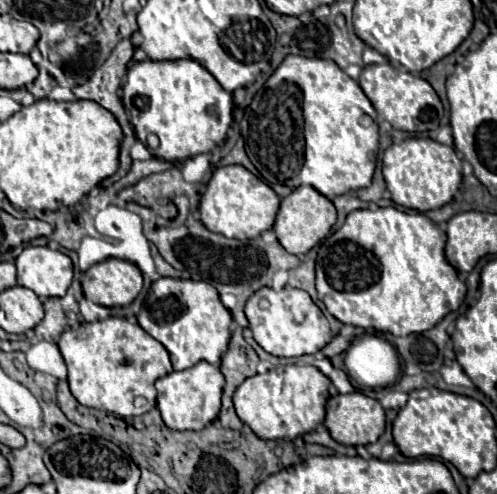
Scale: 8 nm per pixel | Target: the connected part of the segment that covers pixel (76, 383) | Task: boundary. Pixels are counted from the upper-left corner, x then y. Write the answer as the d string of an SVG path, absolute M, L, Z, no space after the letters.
M118 316L70 328L58 338L58 348L68 366L72 396L84 406L118 416L140 416L152 410L157 401L154 382L172 372L168 350L138 324Z

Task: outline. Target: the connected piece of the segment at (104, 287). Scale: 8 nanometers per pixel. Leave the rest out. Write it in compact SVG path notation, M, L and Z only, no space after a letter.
M108 258L82 274L82 290L96 304L108 308L128 306L142 290L142 272L128 260Z

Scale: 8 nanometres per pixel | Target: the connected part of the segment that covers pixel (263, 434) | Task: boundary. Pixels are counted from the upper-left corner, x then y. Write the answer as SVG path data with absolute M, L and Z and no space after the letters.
M272 358L271 362L260 360L257 366L259 374L246 378L234 392L234 408L238 418L262 440L296 438L300 434L312 432L324 420L324 404L328 400L330 380L318 368L313 365L288 365L286 361L284 364L284 358L277 359L278 365L273 363Z

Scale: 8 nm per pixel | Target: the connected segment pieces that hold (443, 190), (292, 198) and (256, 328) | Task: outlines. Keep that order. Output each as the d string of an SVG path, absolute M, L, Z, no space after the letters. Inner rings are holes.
M406 138L400 144L386 148L384 156L384 180L398 206L408 210L436 210L448 204L462 182L462 160L450 146L444 146L432 138Z
M298 186L298 188L294 188L292 194L282 198L280 212L278 212L276 224L274 224L274 232L278 236L278 242L286 248L286 252L302 256L330 232L334 222L336 222L334 204L326 196L320 196L320 192L316 192L314 188Z
M284 288L280 292L276 290L260 290L246 302L246 318L250 322L250 330L254 334L254 340L272 356L304 356L304 354L316 354L330 342L330 324L322 310L312 302L312 298L306 292L300 292L296 288ZM260 298L268 300L268 306L260 306Z

